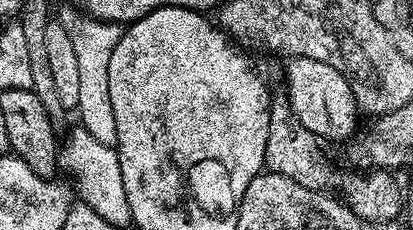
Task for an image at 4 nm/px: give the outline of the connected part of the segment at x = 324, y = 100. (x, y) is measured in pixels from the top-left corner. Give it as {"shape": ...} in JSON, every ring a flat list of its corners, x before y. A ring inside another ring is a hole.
{"shape":[[292,57,288,65,288,105,294,116,300,120,300,129,315,133,317,138,344,137,348,139,357,132,356,96,348,78,334,67,318,63,318,59],[356,129,356,130,355,130]]}

